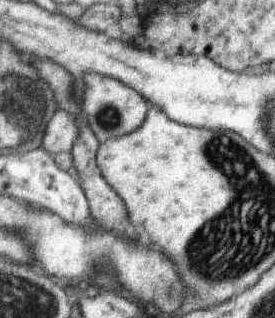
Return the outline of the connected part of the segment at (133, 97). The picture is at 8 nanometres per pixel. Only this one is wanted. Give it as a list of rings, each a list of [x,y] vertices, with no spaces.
[[[87,73],[83,78],[86,84],[83,112],[101,143],[140,129],[153,105],[145,100],[137,90],[127,86],[119,79],[99,73]]]

